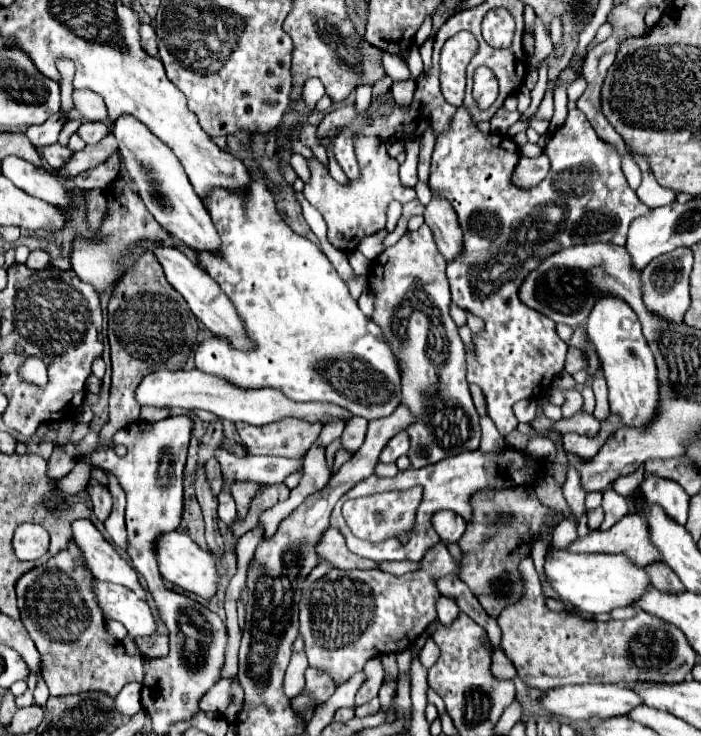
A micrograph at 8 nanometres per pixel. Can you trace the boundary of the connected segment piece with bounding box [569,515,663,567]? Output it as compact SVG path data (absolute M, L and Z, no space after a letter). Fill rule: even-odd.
M627 515L607 531L589 531L587 537L569 545L573 553L623 553L637 565L663 561L649 537L649 523L641 515Z

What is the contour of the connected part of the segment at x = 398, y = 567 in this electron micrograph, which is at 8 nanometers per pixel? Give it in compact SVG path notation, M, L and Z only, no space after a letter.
M393 561L393 563L379 563L383 571L393 573L393 575L403 575L403 573L411 573L421 569L419 563L409 563L409 561Z

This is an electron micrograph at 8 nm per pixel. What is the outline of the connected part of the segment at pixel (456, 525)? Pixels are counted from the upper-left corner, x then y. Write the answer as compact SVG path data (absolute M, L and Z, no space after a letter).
M450 510L437 511L431 517L431 523L433 523L433 529L439 533L439 539L443 545L459 543L461 535L465 533L467 527L465 519Z

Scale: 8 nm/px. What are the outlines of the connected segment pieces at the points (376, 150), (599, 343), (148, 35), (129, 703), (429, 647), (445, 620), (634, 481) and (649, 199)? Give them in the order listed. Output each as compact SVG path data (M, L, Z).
M355 135L353 143L355 143L355 155L357 155L359 171L361 171L359 179L349 181L349 185L341 185L327 173L327 167L321 161L311 157L309 159L311 177L303 189L307 201L323 215L329 227L329 243L345 251L355 249L363 237L373 235L385 227L385 209L393 199L408 202L415 199L415 189L401 185L399 163L397 159L391 159L387 155L383 139Z
M605 293L597 299L589 315L587 333L603 363L603 373L609 387L611 413L619 415L621 423L627 427L651 425L659 411L659 379L655 357L641 333L641 323L635 311L631 311L631 307L623 299Z
M141 23L141 29L139 29L139 35L141 35L141 47L147 55L155 57L157 55L157 41L155 41L155 31L151 25L147 23Z
M129 683L115 697L115 711L121 715L135 715L141 709L141 685Z
M427 639L425 647L421 649L421 663L423 663L423 667L427 667L427 669L433 667L437 659L439 659L439 647L431 639Z
M441 595L439 601L437 601L437 619L439 619L439 623L449 625L451 621L455 621L455 615L459 615L459 607L455 605L455 601Z
M639 467L631 477L617 477L613 481L613 491L617 491L619 495L629 495L631 493L631 487L637 487L643 479L643 467Z
M627 145L627 151L633 155L635 163L639 165L639 169L641 169L641 173L643 173L643 183L641 183L639 189L637 189L639 199L641 199L647 207L661 207L661 205L673 203L675 197L677 197L677 191L673 193L673 189L663 189L663 187L659 187L657 181L655 181L655 177L653 177L653 173L651 173L647 159L645 159L643 155L639 155L639 153L635 153L629 145Z

